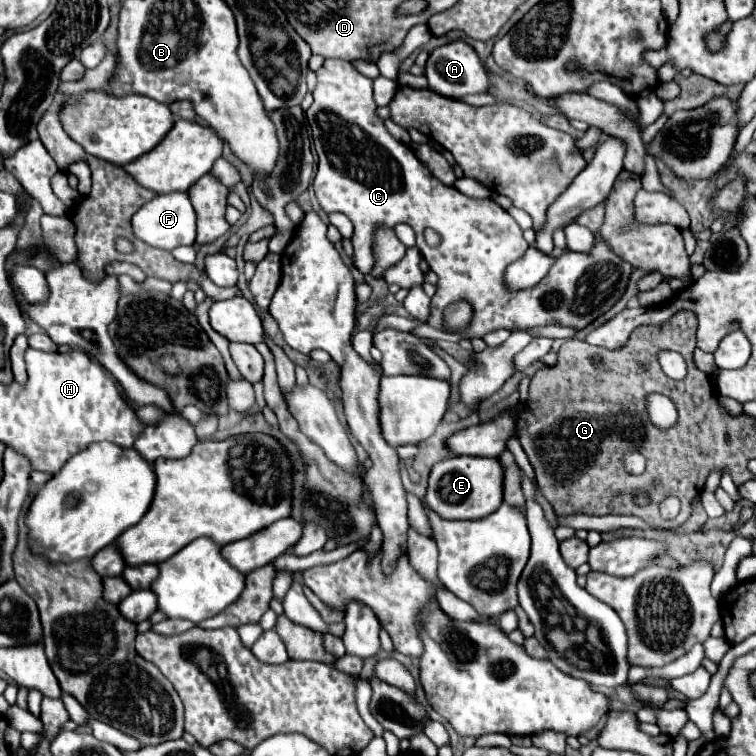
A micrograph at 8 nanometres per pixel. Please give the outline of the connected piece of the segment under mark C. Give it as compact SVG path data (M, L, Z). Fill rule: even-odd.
M325 59L323 67L317 71L317 87L313 91L313 99L315 101L305 115L311 125L313 144L318 155L312 186L321 209L325 213L343 213L351 219L355 227L353 265L365 275L373 267L371 241L373 241L375 223L385 223L387 227L407 223L413 227L421 255L427 259L431 271L439 275L437 293L431 299L431 319L429 319L431 327L445 329L445 319L443 319L445 305L451 305L451 301L469 301L469 305L473 305L473 321L469 321L469 329L461 329L459 333L469 339L485 337L487 333L499 331L499 329L513 331L513 329L533 329L533 327L545 327L545 325L567 325L567 327L583 329L593 319L609 311L615 305L615 301L623 295L629 273L631 273L631 265L619 259L599 239L595 243L595 249L591 249L589 253L569 251L557 257L551 271L533 289L521 289L521 293L509 293L509 289L505 289L505 269L525 253L527 243L523 239L521 227L501 205L497 205L493 199L471 199L459 193L455 187L447 187L441 181L437 181L433 173L429 173L427 165L423 165L413 155L415 151L409 145L395 141L387 133L383 121L375 115L377 105L373 101L373 81L357 73L349 65L349 61ZM427 227L435 229L441 235L443 241L439 247L429 247L425 243L423 231Z

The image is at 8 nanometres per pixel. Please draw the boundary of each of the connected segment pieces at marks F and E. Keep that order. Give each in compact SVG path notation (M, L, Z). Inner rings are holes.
M187 193L157 195L133 215L131 225L133 225L133 235L137 239L157 249L173 251L179 245L193 245L195 241L195 211L191 207Z
M447 457L435 463L427 479L425 503L443 519L483 519L503 503L503 469L489 457Z

